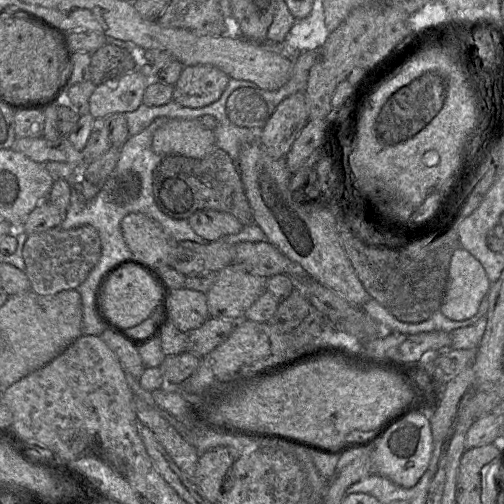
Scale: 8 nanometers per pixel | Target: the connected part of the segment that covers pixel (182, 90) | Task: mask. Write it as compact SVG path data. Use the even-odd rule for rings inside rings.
M184 66L173 85L172 100L190 108L208 106L221 97L228 81L227 74L215 66Z

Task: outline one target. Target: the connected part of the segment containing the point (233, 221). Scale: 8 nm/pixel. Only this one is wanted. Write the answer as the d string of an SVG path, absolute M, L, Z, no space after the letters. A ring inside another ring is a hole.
M199 210L187 220L193 231L208 242L238 234L244 227L233 215L215 210Z

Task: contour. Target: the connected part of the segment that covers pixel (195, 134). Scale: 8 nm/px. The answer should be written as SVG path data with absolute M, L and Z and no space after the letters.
M170 118L153 134L151 148L154 153L164 157L167 155L183 155L191 158L203 158L216 147L214 132L201 124L199 119Z

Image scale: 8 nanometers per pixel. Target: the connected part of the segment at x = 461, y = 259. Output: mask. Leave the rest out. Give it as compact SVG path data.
M458 247L451 256L446 292L439 310L452 321L473 317L491 283L481 263Z

